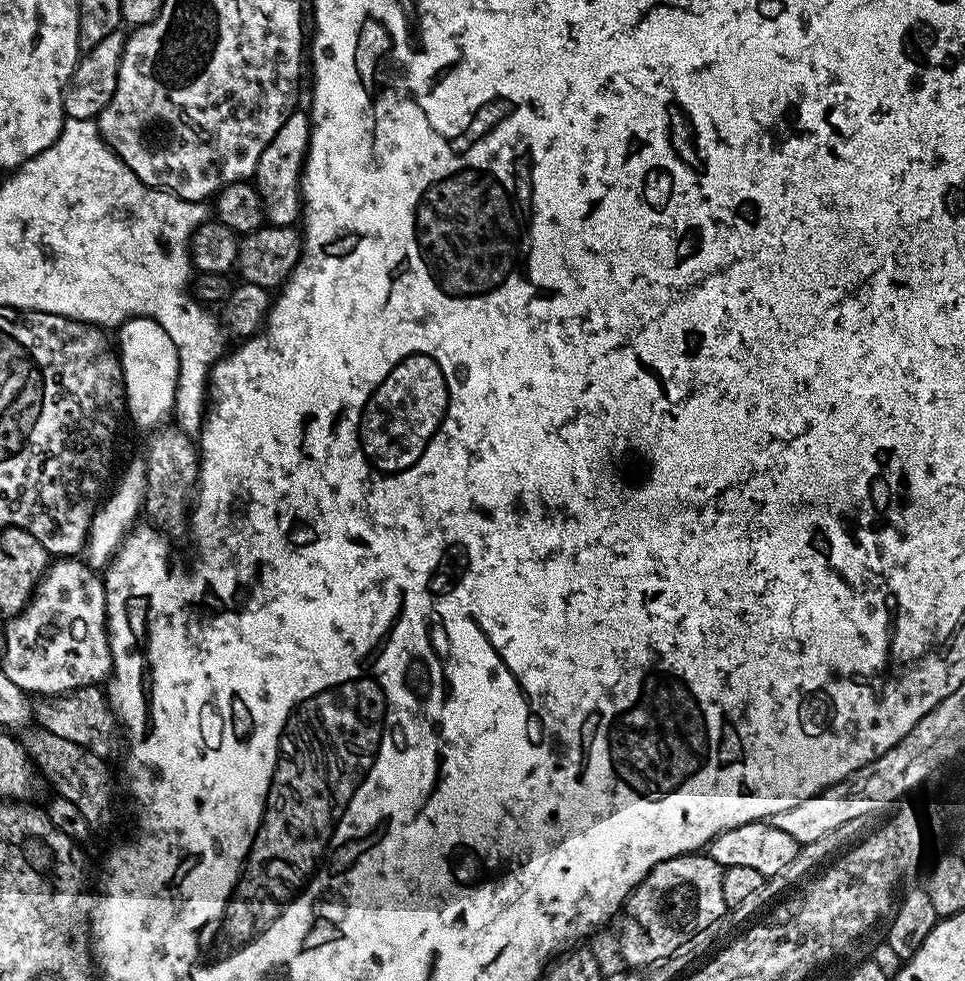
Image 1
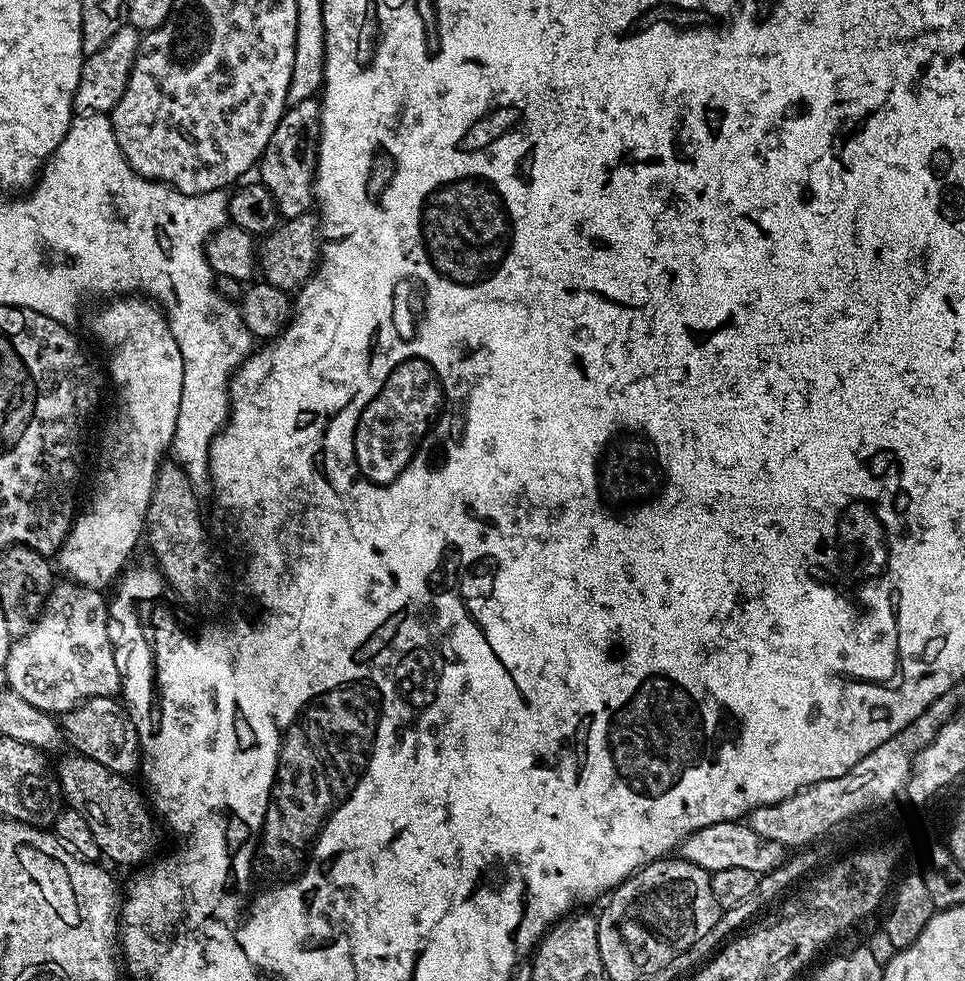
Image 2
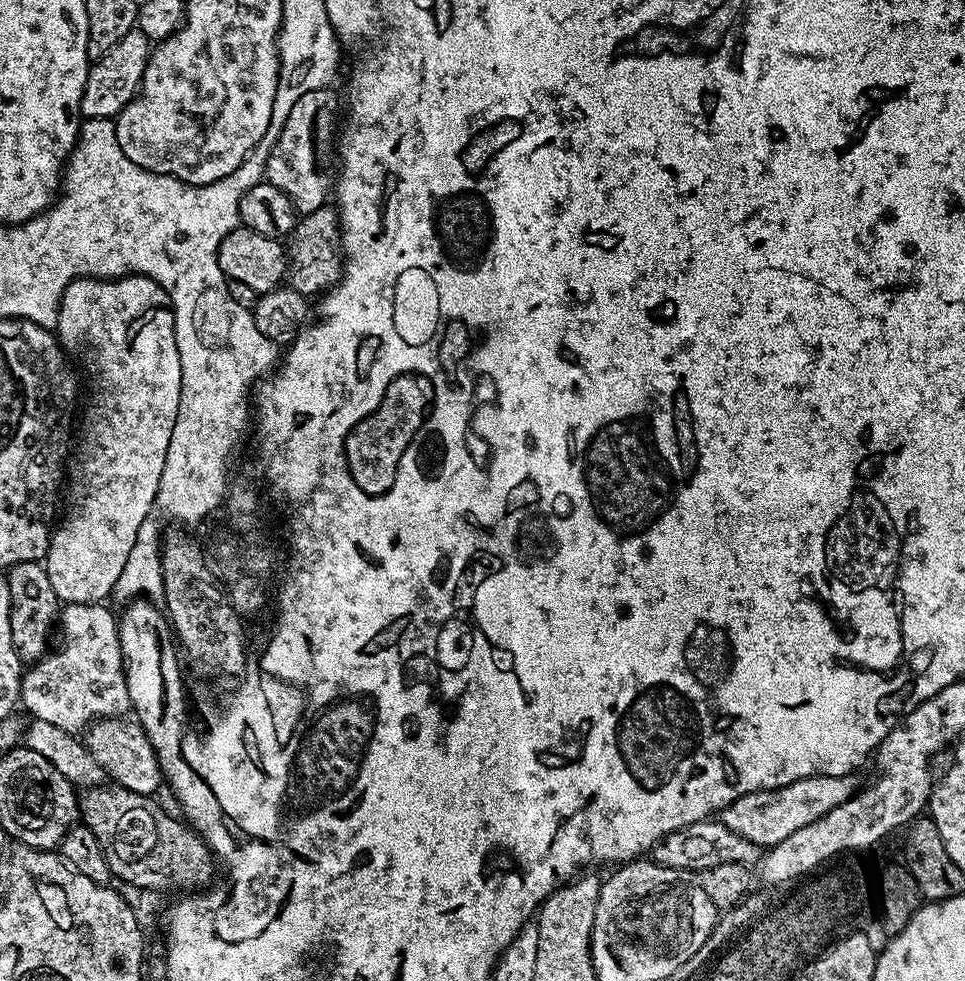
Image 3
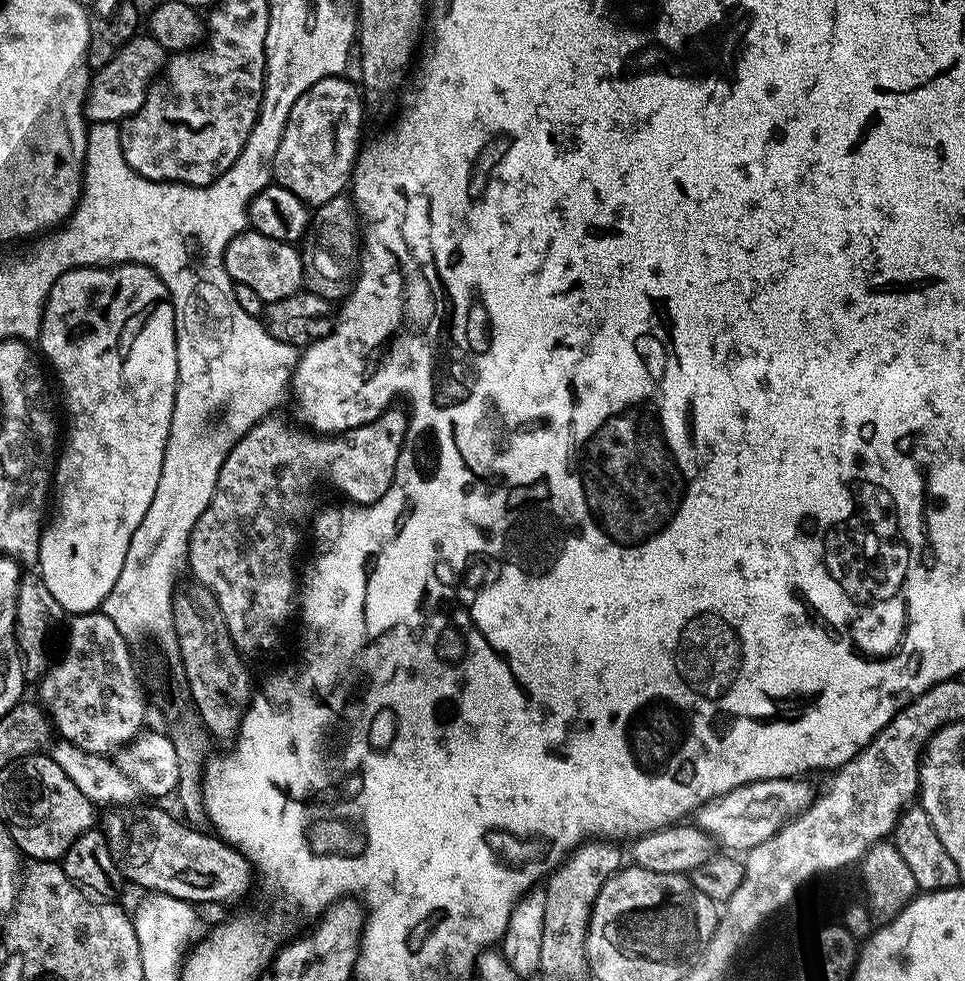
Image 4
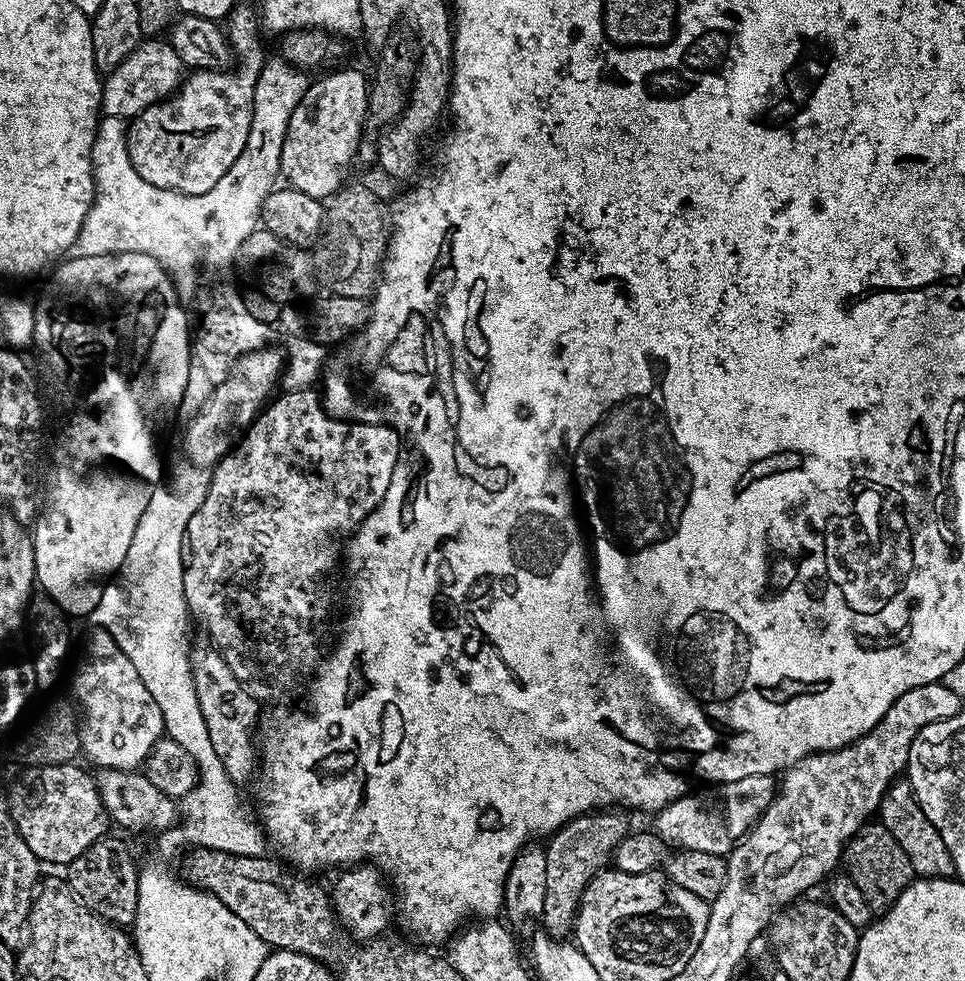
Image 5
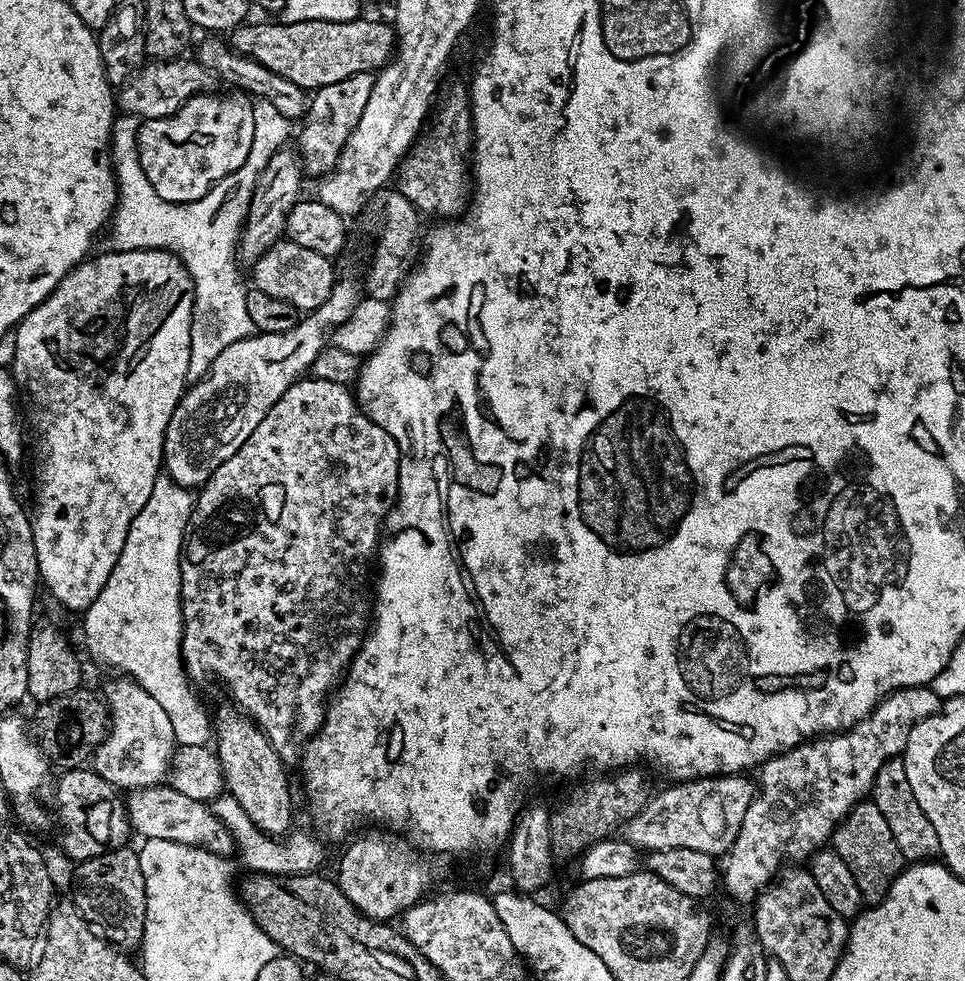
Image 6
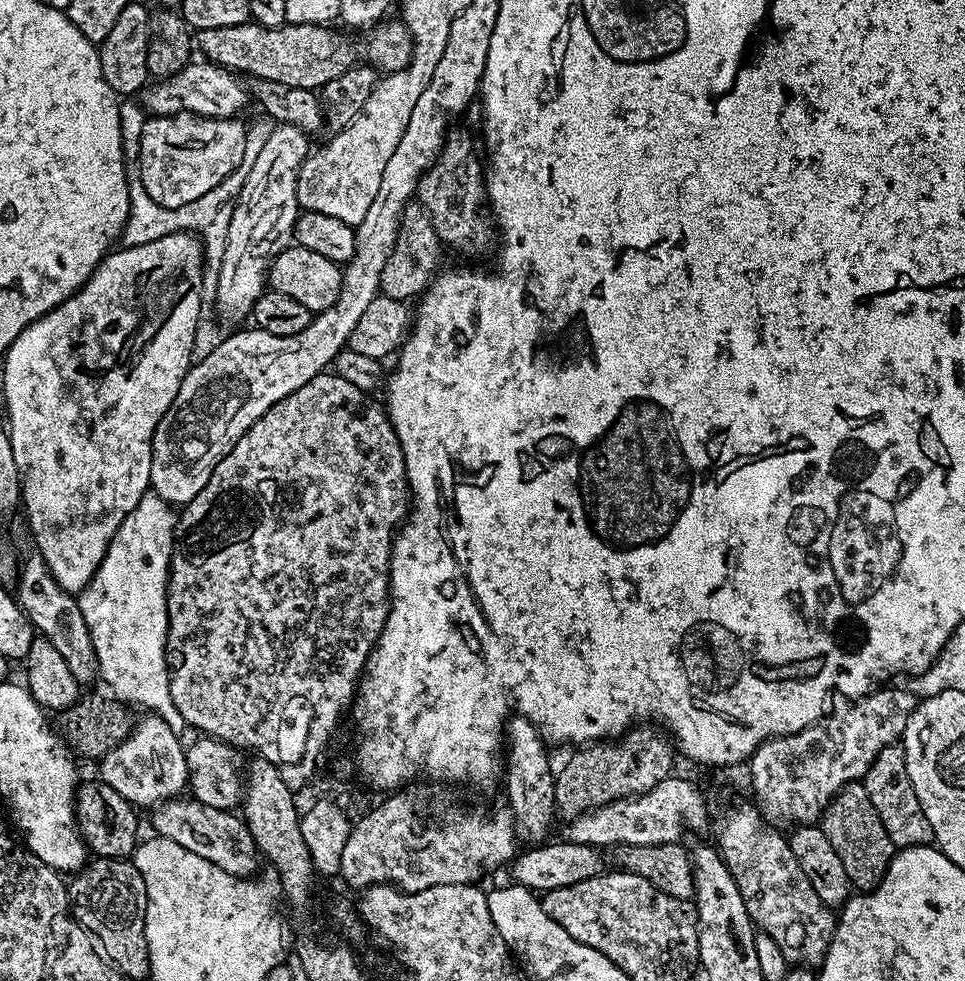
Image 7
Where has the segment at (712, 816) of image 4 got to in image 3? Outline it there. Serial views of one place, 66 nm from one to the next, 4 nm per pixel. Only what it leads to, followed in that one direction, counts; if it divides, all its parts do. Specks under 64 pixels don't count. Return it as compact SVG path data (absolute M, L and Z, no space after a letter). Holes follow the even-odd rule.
M856 774L811 776L802 778L798 782L790 782L781 788L746 794L724 808L722 822L730 830L734 830L734 834L742 834L742 838L767 850L778 842L782 842L782 838L790 838L794 830L802 830L802 826L810 826L810 822L818 822L818 818L830 814L834 806L842 806L842 802L856 795L861 787L858 777L859 775Z

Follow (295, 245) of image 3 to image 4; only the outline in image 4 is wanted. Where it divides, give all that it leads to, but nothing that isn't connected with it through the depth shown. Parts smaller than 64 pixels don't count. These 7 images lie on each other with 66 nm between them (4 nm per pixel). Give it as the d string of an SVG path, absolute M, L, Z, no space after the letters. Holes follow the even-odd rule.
M347 195L330 198L311 213L310 227L302 241L300 257L304 263L304 288L329 302L343 301L352 290L362 255L362 236L358 231L356 205Z

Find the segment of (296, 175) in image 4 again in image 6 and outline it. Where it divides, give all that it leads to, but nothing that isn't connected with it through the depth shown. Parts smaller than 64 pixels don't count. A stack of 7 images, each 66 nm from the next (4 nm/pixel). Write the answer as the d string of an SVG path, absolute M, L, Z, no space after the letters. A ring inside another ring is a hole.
M363 72L350 78L342 78L342 82L322 86L311 93L308 111L304 113L299 125L301 128L298 155L307 175L309 172L310 175L316 176L315 178L323 178L335 168L344 149L344 143L350 138L354 126L358 126L362 110L366 110L366 102L370 98L370 90L374 90L375 81L373 73Z

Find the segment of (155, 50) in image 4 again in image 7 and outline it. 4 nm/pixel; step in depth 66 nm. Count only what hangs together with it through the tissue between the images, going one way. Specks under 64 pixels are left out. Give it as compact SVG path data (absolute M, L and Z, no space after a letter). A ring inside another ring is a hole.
M190 62L178 74L166 76L149 83L139 93L138 100L145 113L152 116L173 116L179 112L193 112L195 116L209 116L215 120L230 120L241 115L244 103L249 103L250 96L243 83L239 84L237 73L228 71L227 68L219 68L216 64L207 62Z

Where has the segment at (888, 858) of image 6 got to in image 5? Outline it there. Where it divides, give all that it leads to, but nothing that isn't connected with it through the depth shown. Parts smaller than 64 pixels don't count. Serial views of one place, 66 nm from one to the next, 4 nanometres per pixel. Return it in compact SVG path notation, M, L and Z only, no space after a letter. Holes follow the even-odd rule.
M869 822L860 829L858 835L848 841L848 847L842 857L843 867L859 893L866 898L866 903L874 914L883 914L898 898L898 894L911 884L914 873L906 854L902 854L902 846L894 842L890 830L879 822Z

